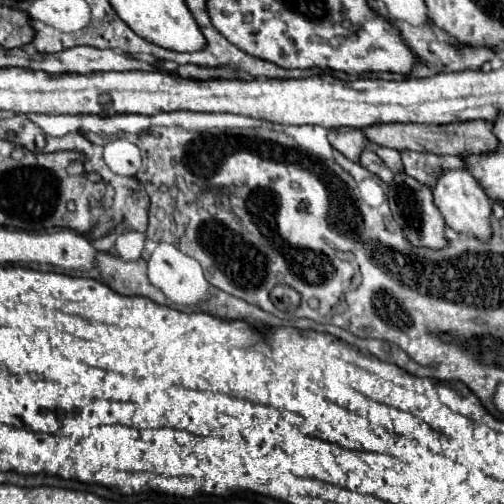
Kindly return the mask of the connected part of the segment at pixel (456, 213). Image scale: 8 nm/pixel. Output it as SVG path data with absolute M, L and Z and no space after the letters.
M465 169L445 171L439 177L439 181L433 189L433 197L435 197L435 205L439 207L449 229L453 229L457 233L469 233L479 241L491 239L491 235L493 235L493 229L491 229L491 199L483 191L483 187Z

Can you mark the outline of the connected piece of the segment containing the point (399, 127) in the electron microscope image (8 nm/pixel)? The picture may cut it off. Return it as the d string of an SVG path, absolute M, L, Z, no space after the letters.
M467 121L455 125L415 125L415 123L385 123L371 125L365 129L365 137L377 145L391 147L397 151L429 151L437 155L469 155L495 151L499 141L493 137L493 125L489 121Z

